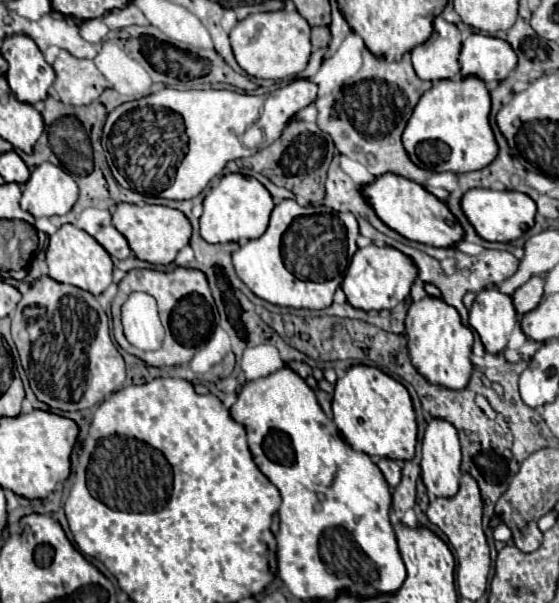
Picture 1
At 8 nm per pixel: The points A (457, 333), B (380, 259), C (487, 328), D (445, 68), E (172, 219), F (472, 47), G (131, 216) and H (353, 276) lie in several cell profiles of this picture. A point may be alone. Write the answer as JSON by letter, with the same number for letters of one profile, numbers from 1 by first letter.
{"A":1,"B":2,"C":3,"D":4,"E":5,"F":6,"G":5,"H":2}

